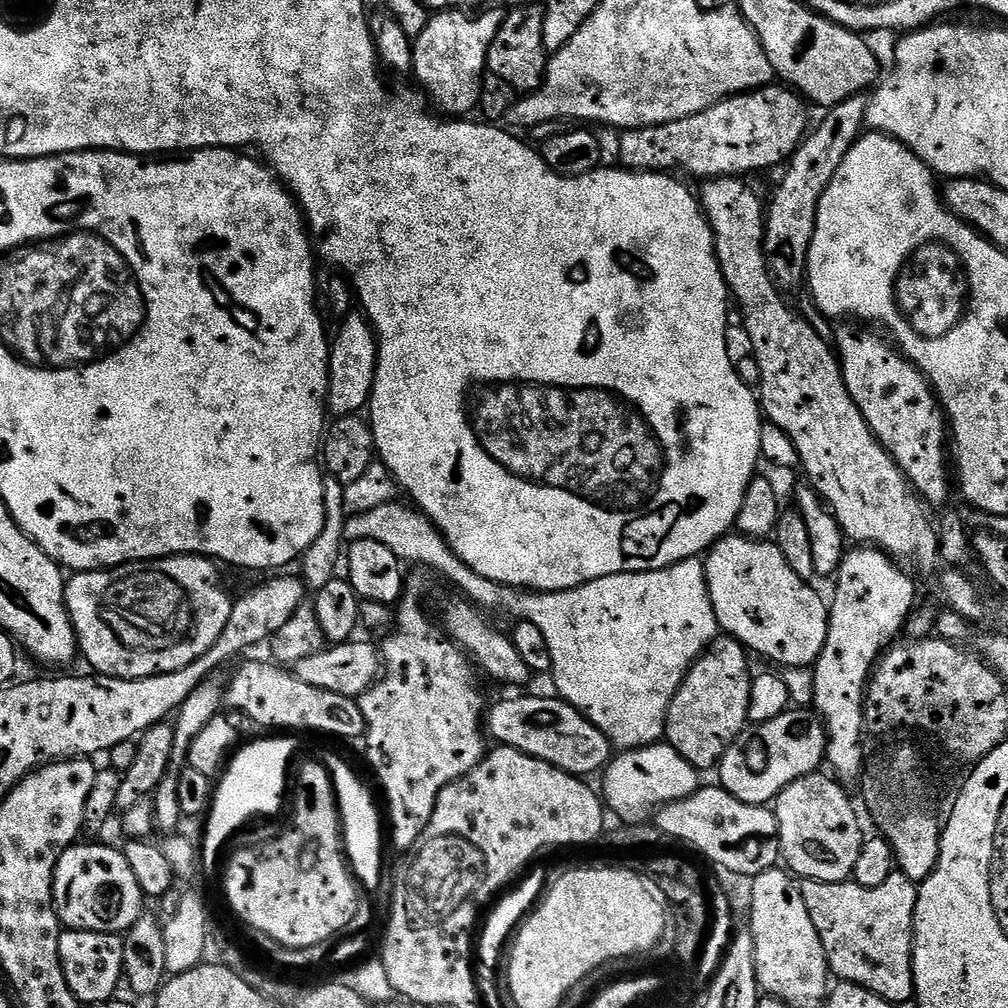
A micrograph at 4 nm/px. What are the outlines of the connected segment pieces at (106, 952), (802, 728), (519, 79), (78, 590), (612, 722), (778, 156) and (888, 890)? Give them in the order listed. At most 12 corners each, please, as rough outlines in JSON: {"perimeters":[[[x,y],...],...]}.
{"perimeters":[[[60,933],[66,986],[81,1005],[113,999],[124,937]],[[789,709],[745,727],[720,759],[719,783],[771,805],[821,769],[824,721]],[[543,3],[504,13],[487,71],[513,93],[544,81]],[[207,556],[67,581],[93,673],[190,666],[233,597]],[[348,516],[489,613],[534,622],[613,749],[664,740],[720,632],[704,560],[561,592],[470,570],[430,517]],[[787,86],[626,128],[619,167],[747,177],[809,131]],[[799,881],[829,973],[913,999],[917,881]]]}

